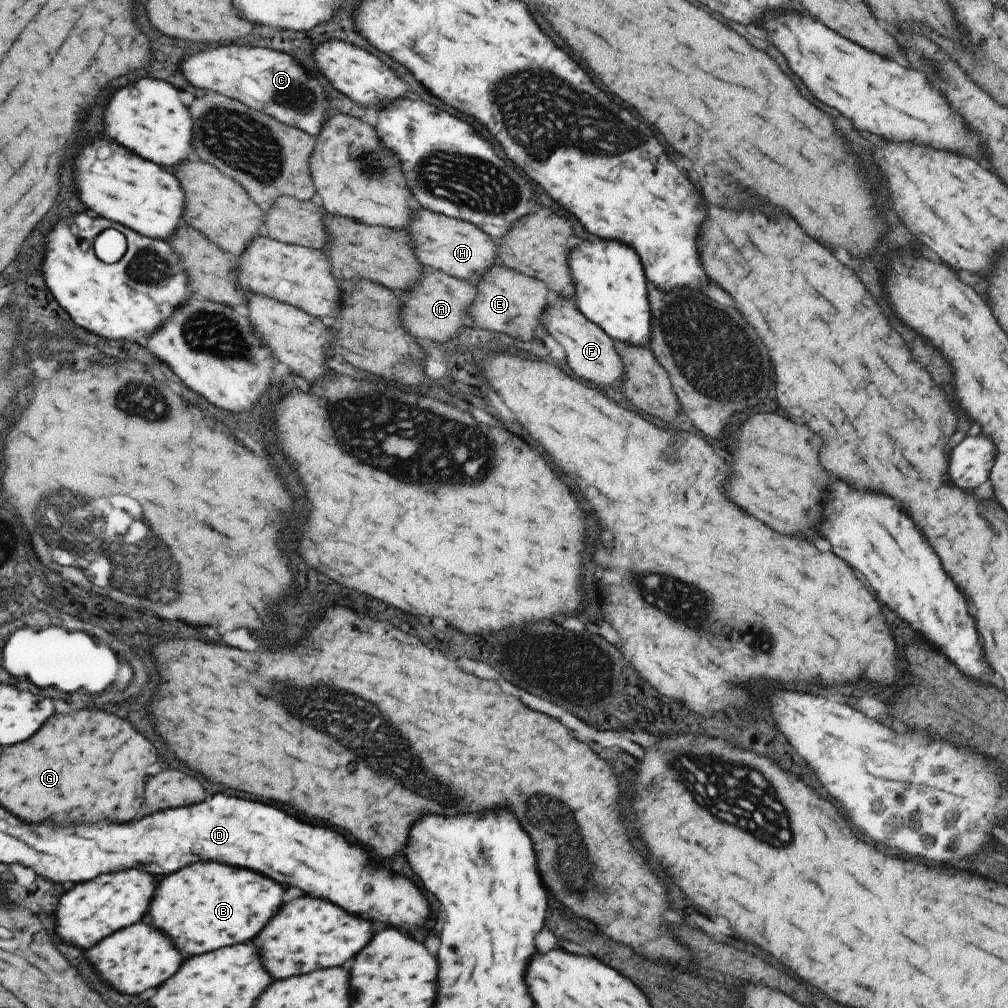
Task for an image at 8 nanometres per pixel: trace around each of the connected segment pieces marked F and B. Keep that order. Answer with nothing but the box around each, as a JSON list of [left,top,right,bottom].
[[539,295,625,388],[145,862,283,956]]

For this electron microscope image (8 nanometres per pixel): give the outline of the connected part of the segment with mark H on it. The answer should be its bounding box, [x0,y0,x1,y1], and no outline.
[406,207,499,285]

